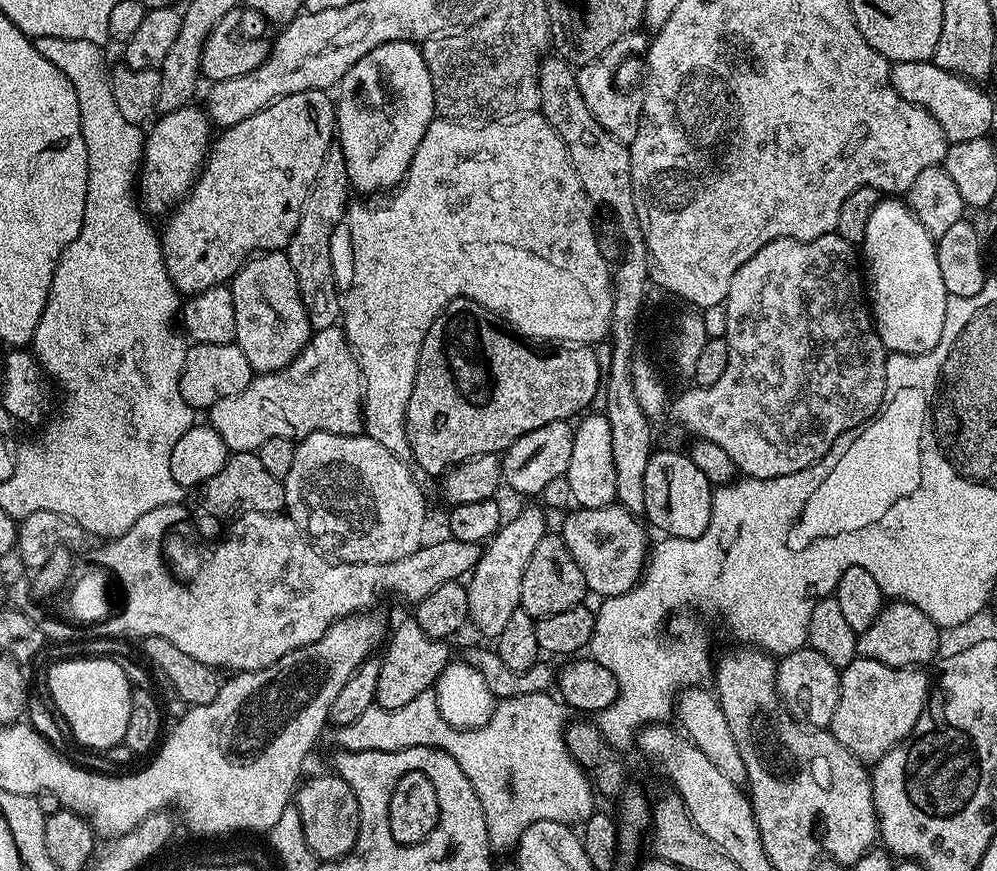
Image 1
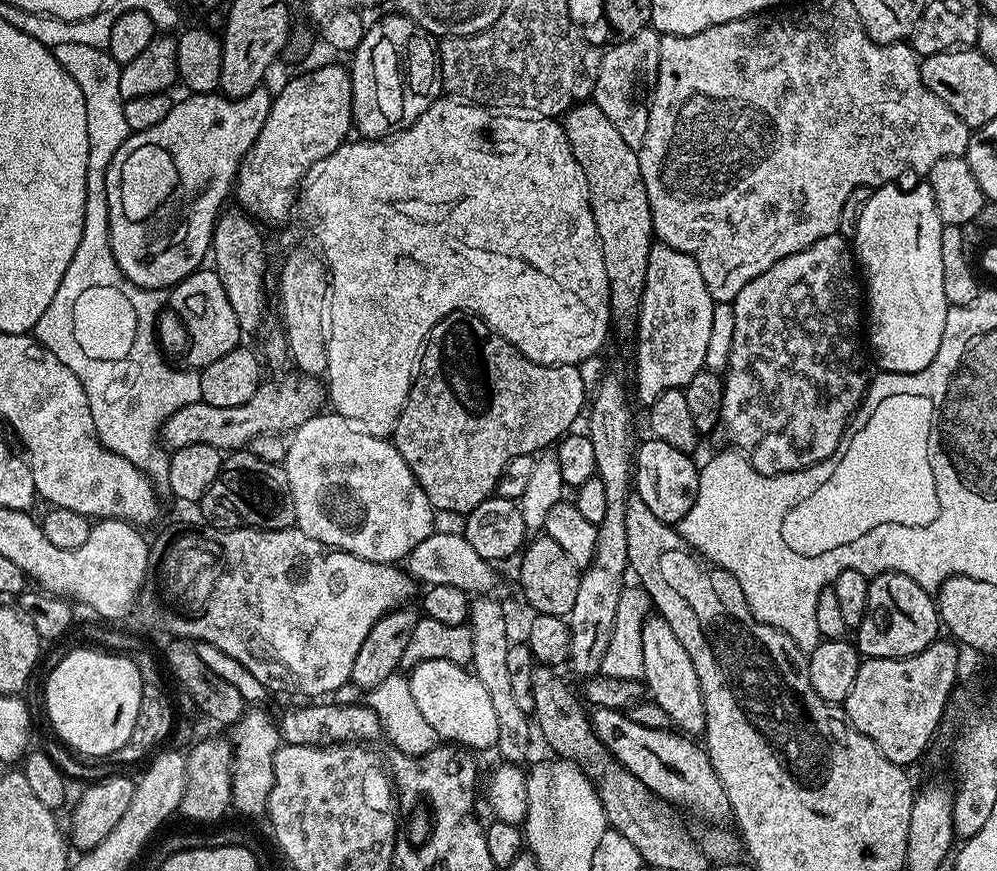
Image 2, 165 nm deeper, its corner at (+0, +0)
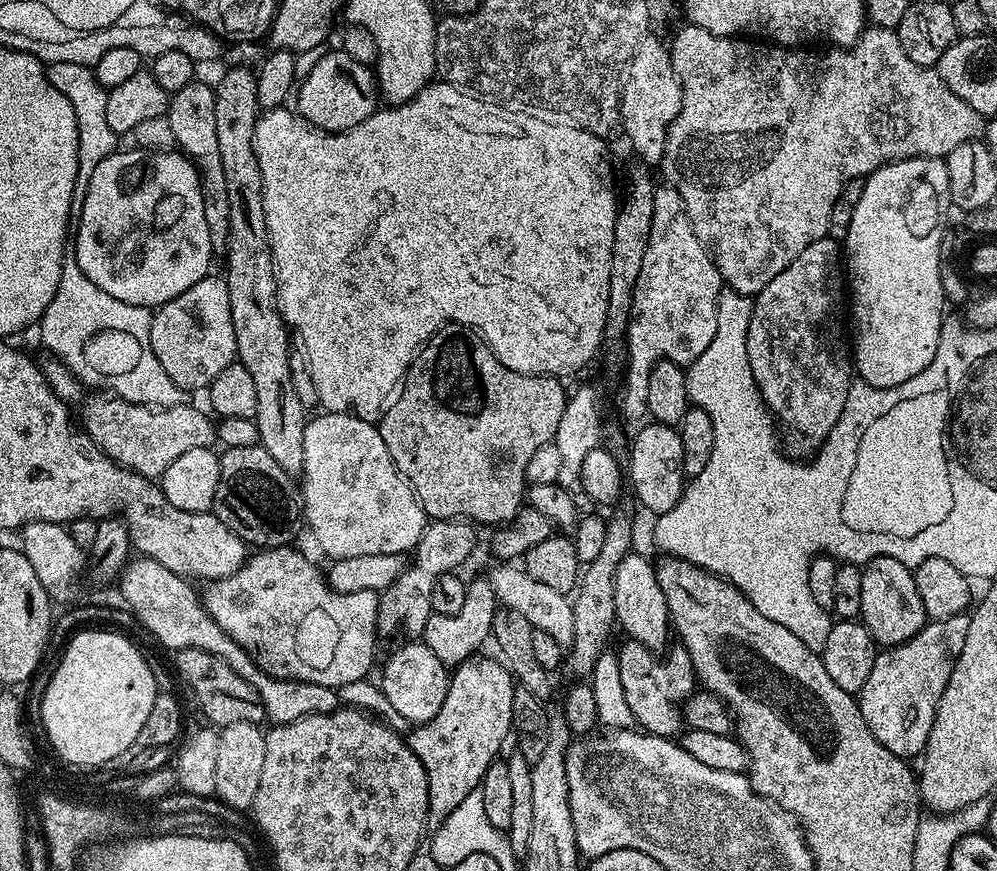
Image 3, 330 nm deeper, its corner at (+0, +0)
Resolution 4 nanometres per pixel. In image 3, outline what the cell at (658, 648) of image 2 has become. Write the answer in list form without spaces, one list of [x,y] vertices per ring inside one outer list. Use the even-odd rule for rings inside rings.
[[[639,551],[629,552],[622,562],[618,562],[618,570],[614,574],[614,610],[616,624],[625,633],[627,639],[637,640],[640,644],[653,650],[664,650],[669,647],[670,621],[666,594],[662,594],[662,586],[658,586],[656,564],[646,557],[639,556]]]

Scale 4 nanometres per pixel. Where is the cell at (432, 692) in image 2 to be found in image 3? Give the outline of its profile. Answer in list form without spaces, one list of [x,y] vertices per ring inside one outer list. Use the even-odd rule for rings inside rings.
[[[412,642],[400,648],[384,664],[384,677],[378,680],[386,698],[390,698],[390,706],[399,714],[401,721],[415,726],[425,724],[438,710],[442,710],[442,698],[446,698],[446,690],[450,672],[438,658],[434,658],[434,650],[430,650],[423,642]]]

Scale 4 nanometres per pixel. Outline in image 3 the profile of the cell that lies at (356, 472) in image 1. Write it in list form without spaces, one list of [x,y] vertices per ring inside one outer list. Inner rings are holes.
[[[351,412],[319,413],[304,425],[302,499],[306,528],[332,560],[362,554],[408,554],[426,527],[422,506],[404,475],[392,469],[379,427]]]

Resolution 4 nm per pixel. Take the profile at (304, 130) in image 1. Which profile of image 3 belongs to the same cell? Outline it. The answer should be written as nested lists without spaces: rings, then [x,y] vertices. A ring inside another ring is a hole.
[[[343,50],[328,52],[308,72],[296,96],[295,111],[323,132],[345,132],[377,112],[378,85],[373,69],[362,62],[354,62]]]

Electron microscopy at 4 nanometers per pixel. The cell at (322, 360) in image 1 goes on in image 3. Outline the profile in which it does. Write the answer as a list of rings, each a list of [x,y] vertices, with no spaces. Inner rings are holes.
[[[48,358],[48,361],[43,361],[42,367],[49,386],[59,394],[61,400],[73,402],[72,400],[81,399],[78,420],[79,423],[80,420],[84,423],[81,425],[88,437],[115,464],[122,465],[130,472],[158,478],[166,470],[166,466],[170,466],[170,462],[175,462],[177,458],[182,458],[186,450],[212,448],[217,443],[217,425],[213,417],[207,411],[204,413],[202,409],[195,408],[195,403],[154,408],[146,404],[131,404],[115,394],[84,396],[85,385],[69,372],[63,360]]]

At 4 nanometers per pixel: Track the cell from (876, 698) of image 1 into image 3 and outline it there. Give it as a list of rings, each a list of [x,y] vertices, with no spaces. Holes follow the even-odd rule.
[[[961,614],[928,620],[914,638],[905,644],[897,644],[894,648],[877,651],[874,670],[870,670],[870,678],[858,693],[858,703],[862,710],[862,718],[866,718],[866,726],[890,754],[901,758],[919,757],[923,753],[926,742],[930,738],[930,730],[934,726],[934,718],[938,710],[938,702],[942,698],[942,690],[946,690],[946,682],[950,682],[950,674],[956,665],[958,654],[962,654],[962,645],[966,643],[966,633],[970,630],[970,615]]]

